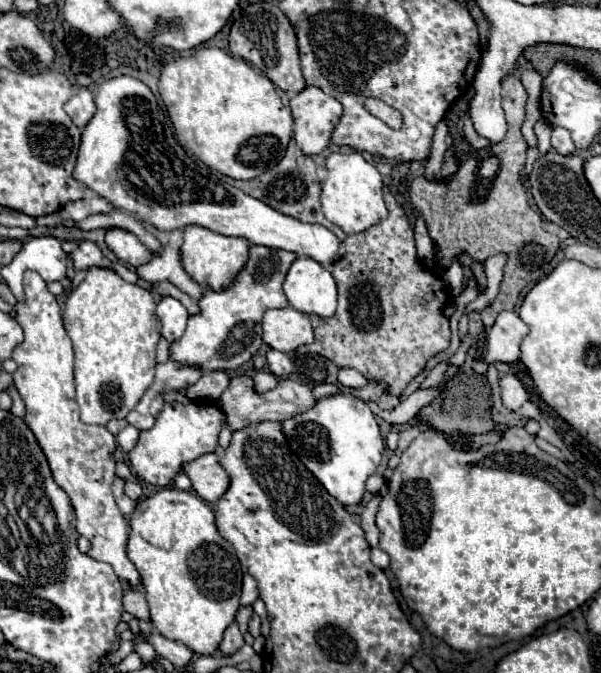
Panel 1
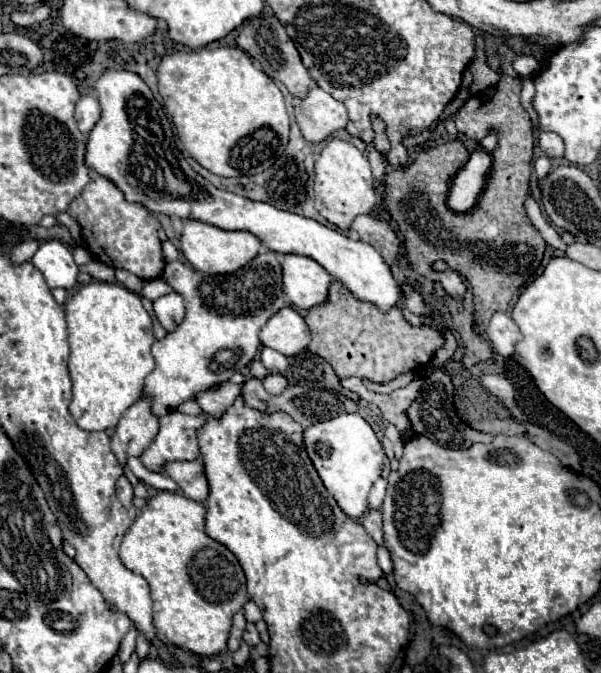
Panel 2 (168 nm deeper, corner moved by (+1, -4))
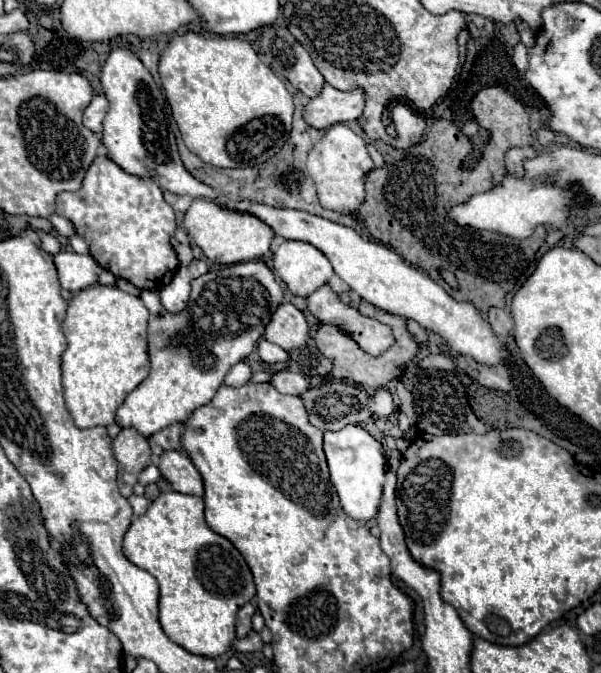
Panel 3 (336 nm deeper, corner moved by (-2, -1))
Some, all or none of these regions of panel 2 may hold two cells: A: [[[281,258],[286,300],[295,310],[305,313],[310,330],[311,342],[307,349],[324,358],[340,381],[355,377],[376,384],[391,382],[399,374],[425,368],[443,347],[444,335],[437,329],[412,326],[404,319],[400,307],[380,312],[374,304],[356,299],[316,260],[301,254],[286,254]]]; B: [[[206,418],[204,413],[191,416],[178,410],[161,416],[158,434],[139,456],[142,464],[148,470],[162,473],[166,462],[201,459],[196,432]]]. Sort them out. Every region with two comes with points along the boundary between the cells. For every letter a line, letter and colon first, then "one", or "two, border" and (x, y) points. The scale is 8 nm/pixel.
A: two, border (334, 280), (328, 286), (327, 296), (324, 301), (317, 306), (311, 307), (305, 313)
B: one

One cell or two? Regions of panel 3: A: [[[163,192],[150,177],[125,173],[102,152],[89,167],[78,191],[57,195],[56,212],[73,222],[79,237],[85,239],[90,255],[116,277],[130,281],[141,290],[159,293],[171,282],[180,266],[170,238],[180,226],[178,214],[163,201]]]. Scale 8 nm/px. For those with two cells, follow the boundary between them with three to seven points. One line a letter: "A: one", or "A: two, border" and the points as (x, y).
A: one

